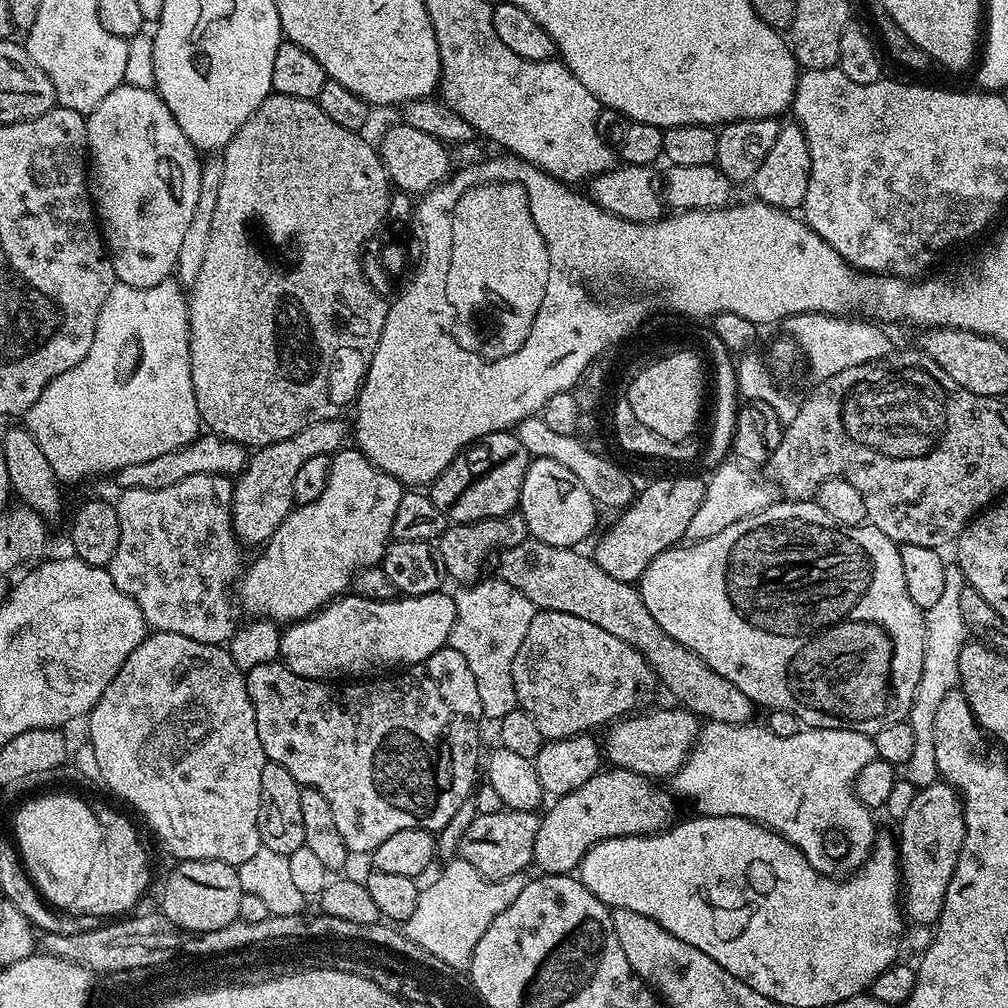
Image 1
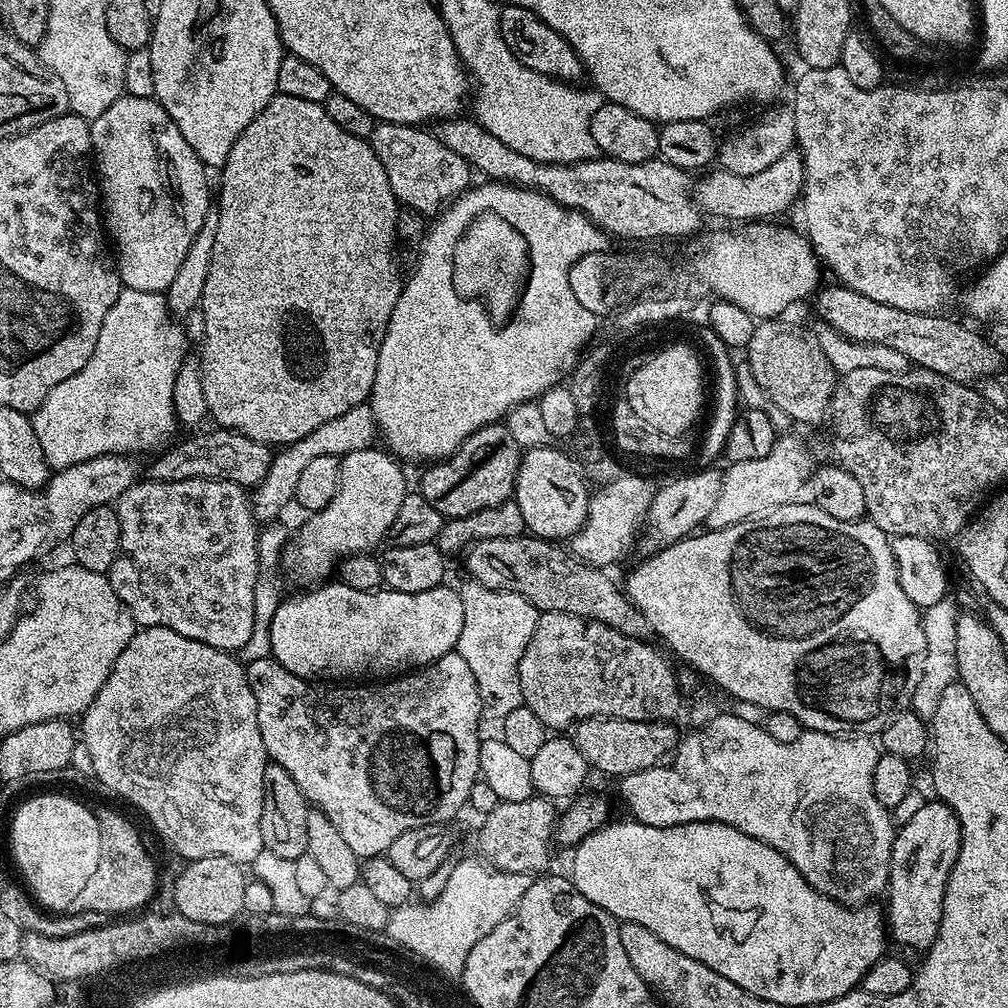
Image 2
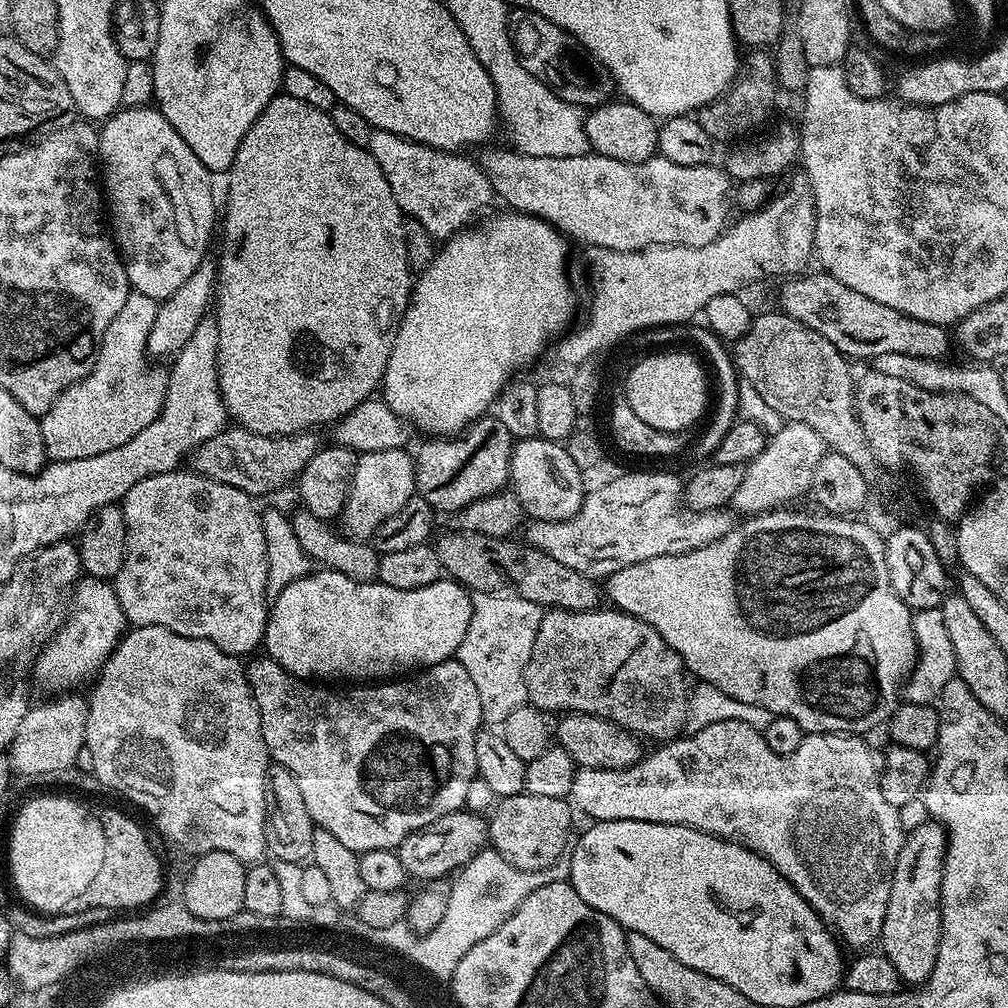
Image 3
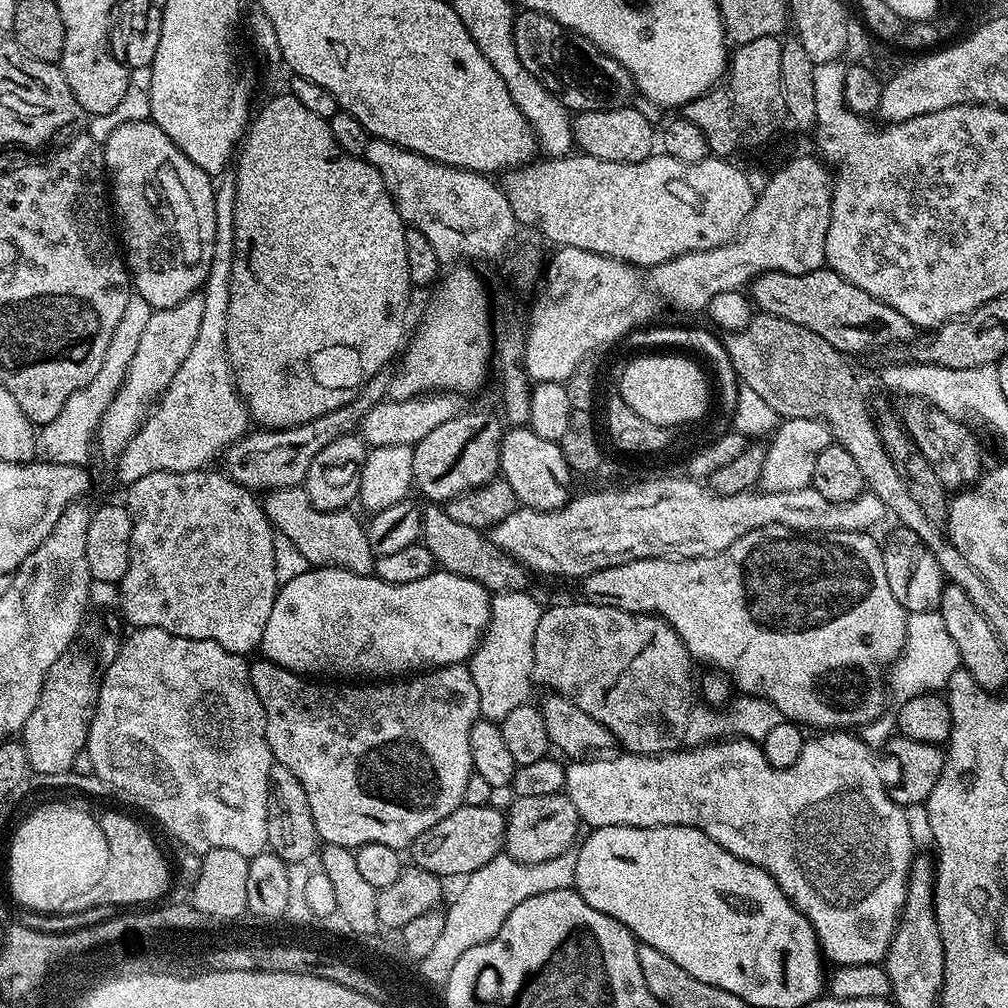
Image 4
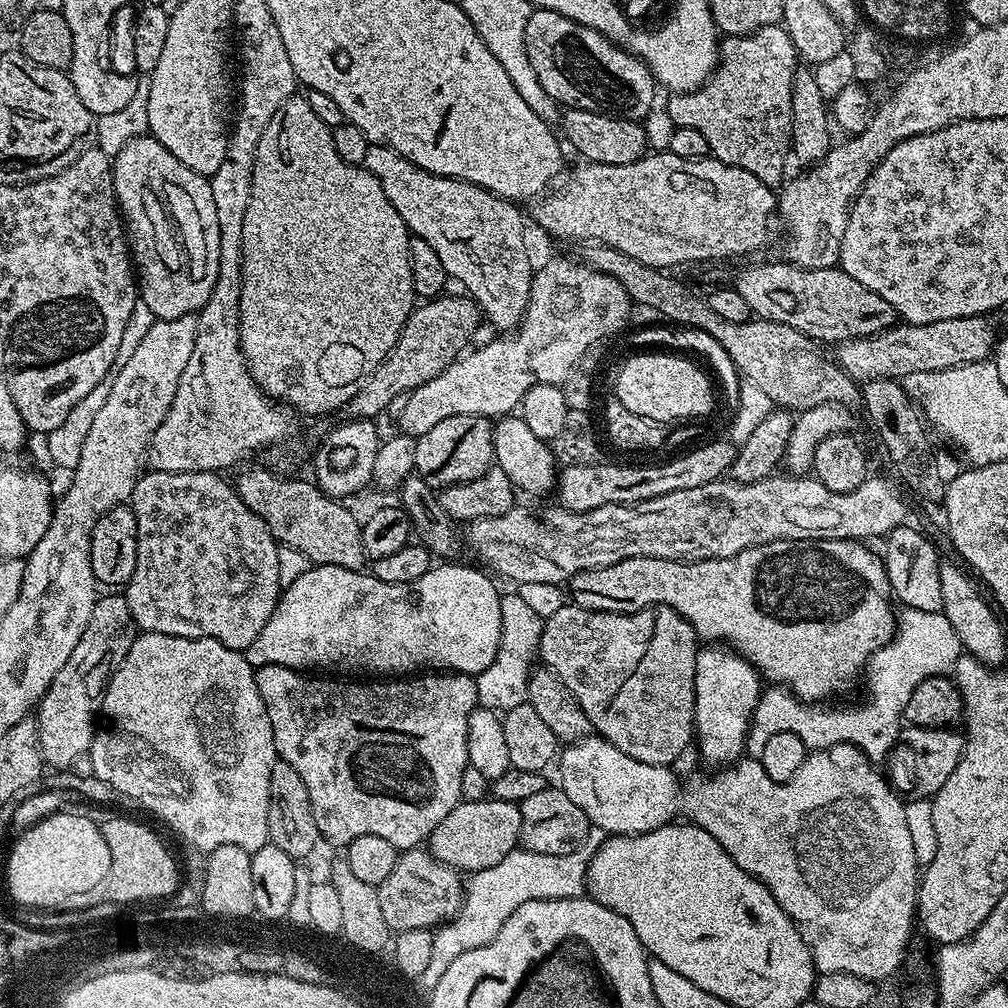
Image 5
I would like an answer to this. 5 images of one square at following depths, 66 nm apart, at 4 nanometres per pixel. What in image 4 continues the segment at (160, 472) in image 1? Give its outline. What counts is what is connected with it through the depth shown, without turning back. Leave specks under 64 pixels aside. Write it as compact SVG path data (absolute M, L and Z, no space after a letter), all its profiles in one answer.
M382 371L374 374L374 378L370 378L370 382L366 382L366 386L362 386L360 393L350 402L346 402L346 406L330 410L330 414L322 414L322 418L314 418L293 428L249 431L248 435L224 451L223 471L234 482L249 490L301 487L306 478L306 470L310 470L310 462L314 462L316 455L324 447L330 446L330 442L353 435L359 429L364 416L370 414L374 406L378 406L386 399L391 386L392 376L387 371Z

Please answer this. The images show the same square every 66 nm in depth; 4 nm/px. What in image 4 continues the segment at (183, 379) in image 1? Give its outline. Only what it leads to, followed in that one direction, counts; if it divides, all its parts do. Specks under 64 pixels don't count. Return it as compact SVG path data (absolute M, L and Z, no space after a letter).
M132 295L126 302L126 314L122 314L122 322L118 322L118 330L114 330L114 338L110 338L110 347L106 349L106 358L102 362L102 370L82 390L70 394L66 398L66 406L54 418L54 422L43 425L38 432L38 444L49 461L54 464L87 465L88 455L94 452L96 432L100 429L102 414L110 406L114 394L122 386L128 373L130 358L134 358L134 350L138 350L138 342L142 338L142 330L146 322L150 322L151 306L141 296Z

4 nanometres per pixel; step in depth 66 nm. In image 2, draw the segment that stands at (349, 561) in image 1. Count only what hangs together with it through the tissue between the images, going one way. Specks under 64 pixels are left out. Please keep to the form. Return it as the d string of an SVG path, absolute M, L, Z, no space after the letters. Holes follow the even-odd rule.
M376 446L341 456L338 494L330 498L325 508L311 513L300 533L297 536L295 533L296 552L292 546L283 551L282 568L287 579L304 584L300 586L316 586L327 581L331 572L333 575L334 565L345 556L371 553L372 547L387 537L402 506L402 498L410 494L404 468L395 456ZM296 556L300 560L296 560Z

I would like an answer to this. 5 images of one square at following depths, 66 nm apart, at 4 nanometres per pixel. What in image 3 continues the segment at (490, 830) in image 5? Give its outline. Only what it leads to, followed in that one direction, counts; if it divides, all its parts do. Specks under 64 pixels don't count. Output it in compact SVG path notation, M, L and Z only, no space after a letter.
M467 810L438 818L431 828L411 832L398 849L402 866L413 881L427 882L451 877L470 863L488 844L488 821L483 815Z

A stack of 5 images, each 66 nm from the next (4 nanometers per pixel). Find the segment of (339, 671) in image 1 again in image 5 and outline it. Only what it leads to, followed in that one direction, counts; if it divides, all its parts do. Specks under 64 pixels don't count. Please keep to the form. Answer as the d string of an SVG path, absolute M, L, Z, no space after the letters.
M440 562L437 563L429 572L422 574L418 582L402 582L401 584L387 584L378 578L374 578L367 571L357 570L355 568L343 568L342 566L330 566L329 564L318 564L312 566L304 574L299 574L286 584L286 587L280 593L280 600L276 603L274 614L270 614L270 622L262 626L262 634L254 638L250 647L243 649L246 662L254 669L261 668L267 664L281 664L287 668L297 670L312 670L308 668L337 668L337 673L348 674L344 672L369 672L372 678L404 678L409 674L420 674L425 670L447 670L450 672L462 672L465 676L476 678L480 672L485 671L487 667L494 662L498 654L500 639L503 632L502 606L500 599L501 590L496 589L497 581L493 579L487 571L479 567L471 568L468 564L461 562Z

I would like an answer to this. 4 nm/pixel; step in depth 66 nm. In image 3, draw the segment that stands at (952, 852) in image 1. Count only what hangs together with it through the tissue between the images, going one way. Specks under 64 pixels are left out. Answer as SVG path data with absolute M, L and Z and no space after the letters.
M929 818L905 835L898 862L892 871L890 898L878 944L882 949L882 955L890 958L894 970L898 970L905 985L925 984L938 962L942 930L942 870L947 850L948 833L944 831L943 824L937 824Z

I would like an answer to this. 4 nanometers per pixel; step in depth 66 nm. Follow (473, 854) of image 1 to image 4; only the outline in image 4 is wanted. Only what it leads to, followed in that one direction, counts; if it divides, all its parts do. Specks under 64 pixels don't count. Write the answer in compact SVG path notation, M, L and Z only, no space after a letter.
M542 794L542 798L516 796L513 801L506 808L504 821L503 851L507 855L523 864L550 862L550 858L565 855L577 843L582 821L567 794Z

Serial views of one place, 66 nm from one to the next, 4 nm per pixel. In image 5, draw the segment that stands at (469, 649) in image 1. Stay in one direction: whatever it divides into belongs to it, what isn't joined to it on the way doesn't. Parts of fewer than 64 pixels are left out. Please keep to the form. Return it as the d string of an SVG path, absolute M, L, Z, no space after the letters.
M516 592L505 593L500 599L502 606L503 632L498 654L494 662L485 671L480 672L476 681L477 703L486 709L493 709L501 714L509 712L515 706L527 703L529 678L532 673L533 660L537 653L543 619L533 612Z

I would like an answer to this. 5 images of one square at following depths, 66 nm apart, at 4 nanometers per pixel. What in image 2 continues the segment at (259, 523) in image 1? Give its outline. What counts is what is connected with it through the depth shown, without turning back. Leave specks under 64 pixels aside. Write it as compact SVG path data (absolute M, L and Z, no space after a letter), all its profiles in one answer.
M365 402L346 410L346 414L338 414L338 418L330 418L330 422L322 422L322 426L318 426L318 430L310 430L310 434L306 434L306 438L298 438L298 442L283 445L273 455L272 465L266 478L262 478L262 482L251 489L252 515L260 522L275 521L280 516L279 512L288 503L290 505L293 503L298 477L312 459L354 454L354 450L366 450L373 447L377 440L378 429L372 413L372 405Z

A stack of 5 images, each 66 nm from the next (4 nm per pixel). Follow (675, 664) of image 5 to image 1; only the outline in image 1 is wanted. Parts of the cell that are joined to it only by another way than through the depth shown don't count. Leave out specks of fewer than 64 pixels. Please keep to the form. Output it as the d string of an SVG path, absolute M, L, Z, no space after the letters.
M547 610L537 611L530 623L522 646L514 656L512 676L518 707L534 718L538 734L542 734L548 742L567 740L570 736L596 730L592 728L599 724L607 725L617 718L635 713L636 703L643 698L648 683L654 680L654 673L642 654L638 654L634 646L626 646L622 638L614 638L614 634L602 630L602 626L594 626L594 622L586 622L586 618Z

